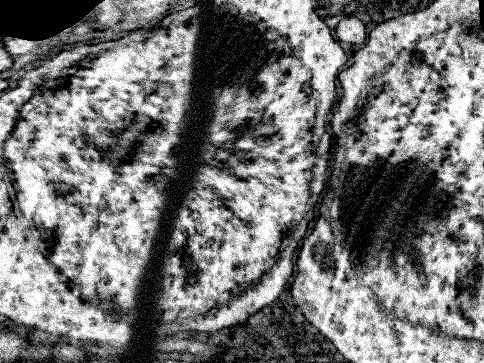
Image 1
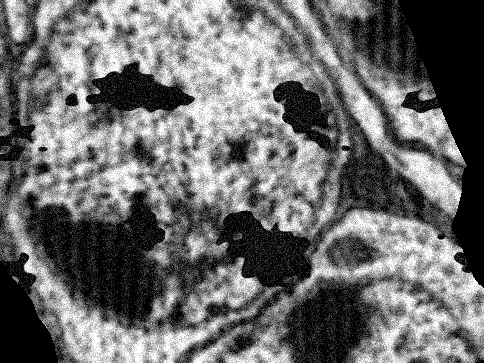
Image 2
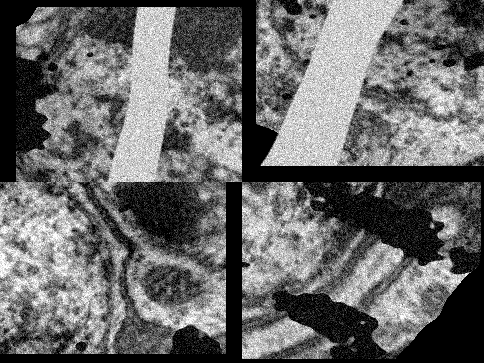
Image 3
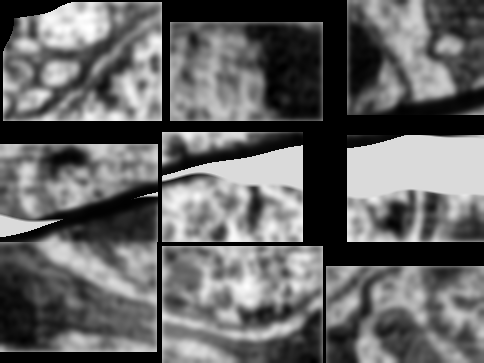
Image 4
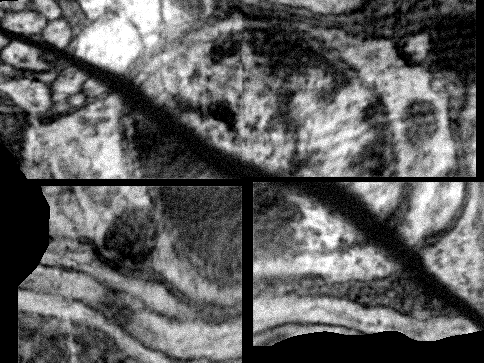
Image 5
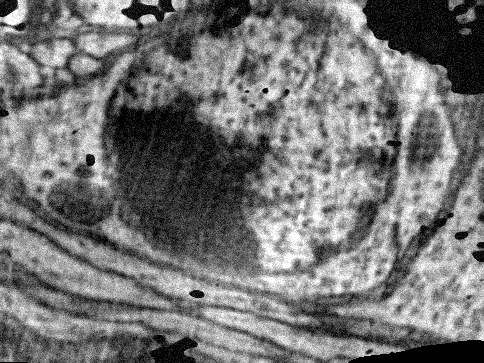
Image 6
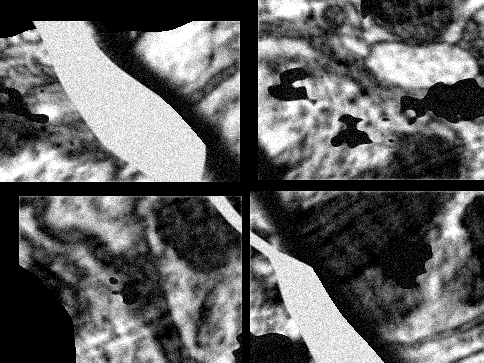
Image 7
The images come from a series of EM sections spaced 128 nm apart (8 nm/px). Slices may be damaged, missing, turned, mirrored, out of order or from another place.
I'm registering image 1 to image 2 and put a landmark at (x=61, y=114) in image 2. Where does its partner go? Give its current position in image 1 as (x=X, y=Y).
(x=102, y=89)

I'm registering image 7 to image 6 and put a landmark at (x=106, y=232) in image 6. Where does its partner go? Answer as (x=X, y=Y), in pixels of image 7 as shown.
(x=458, y=318)

